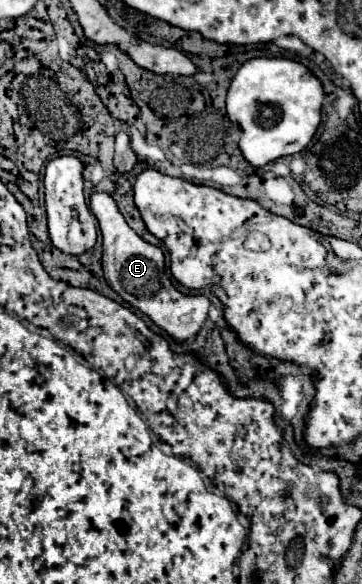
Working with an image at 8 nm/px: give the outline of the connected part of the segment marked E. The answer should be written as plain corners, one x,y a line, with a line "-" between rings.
93,192
89,198
89,206
93,214
99,220
99,230
103,238
103,272
105,280
109,286
133,308
141,310
147,314
161,330
171,334
175,340
191,340
207,320
207,310
209,310
209,298
199,294
199,296
187,296
179,292
169,276
165,274
165,256
163,252
147,244
143,238
135,234
135,230
129,228
125,218
121,216
115,200
107,192

